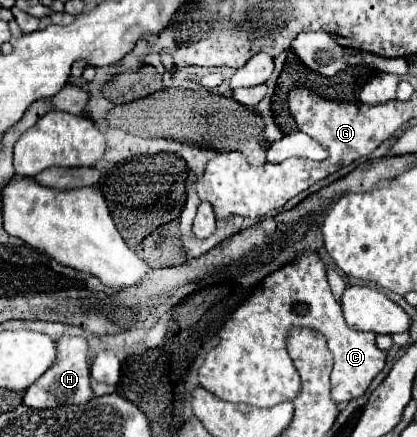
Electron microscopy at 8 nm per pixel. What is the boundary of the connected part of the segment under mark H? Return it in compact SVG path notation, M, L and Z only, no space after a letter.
M62 337L56 343L56 361L52 367L32 383L22 397L22 403L34 409L48 409L70 403L86 403L92 399L90 389L90 365L88 365L88 343L82 337Z

